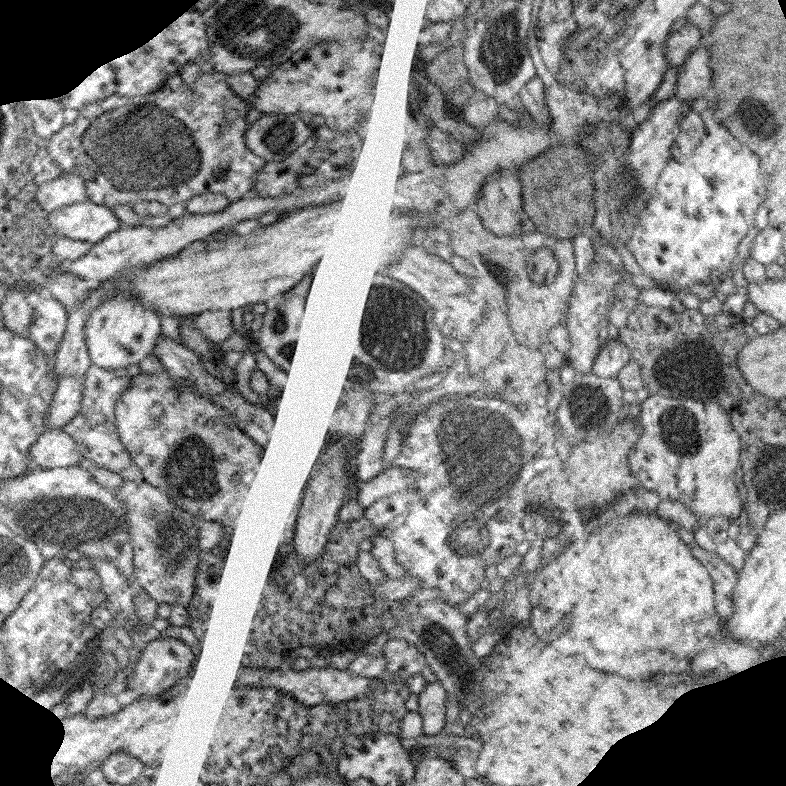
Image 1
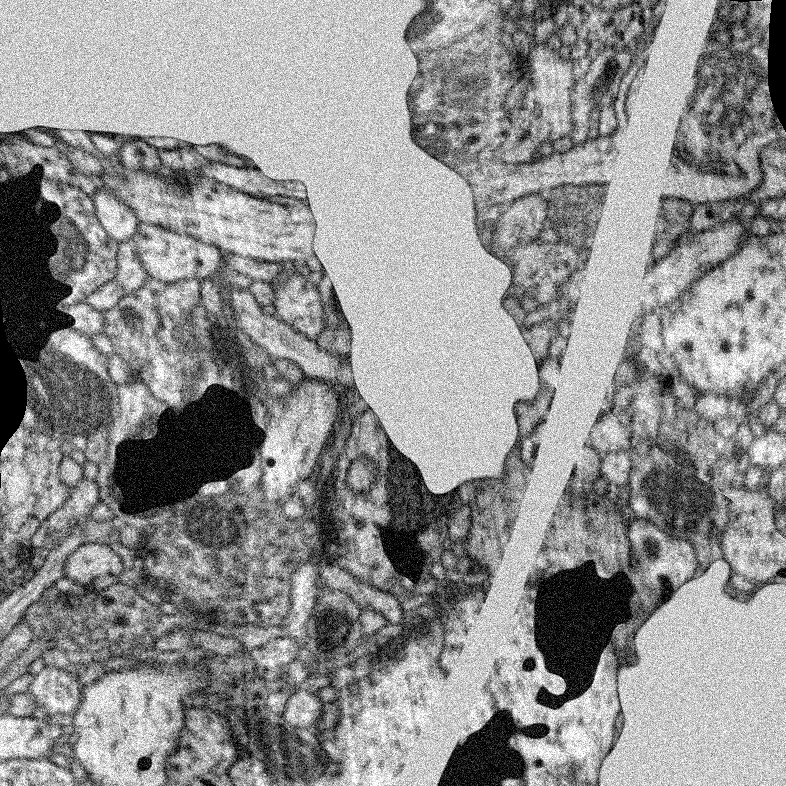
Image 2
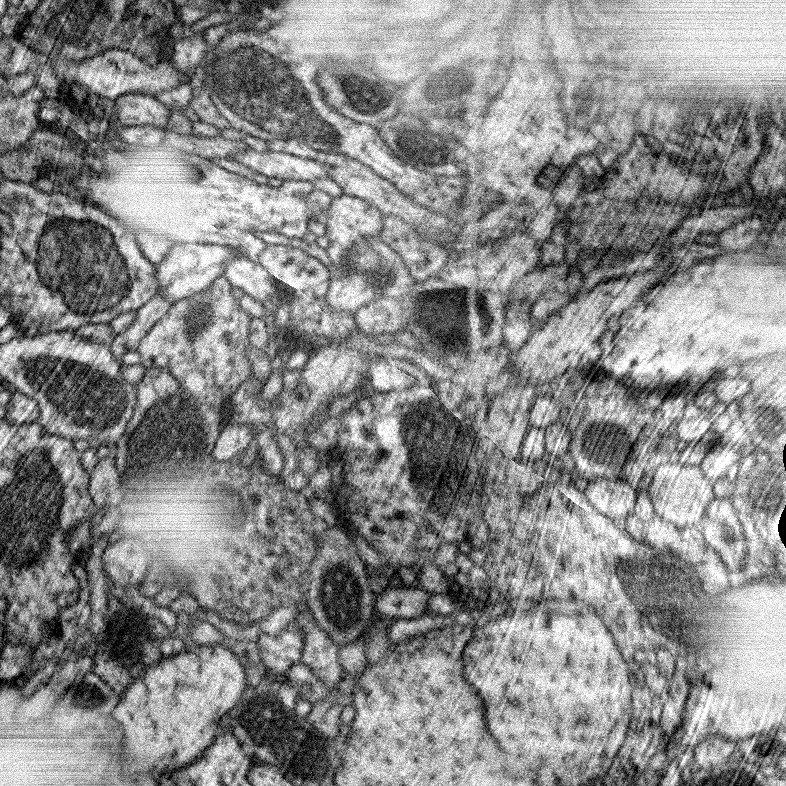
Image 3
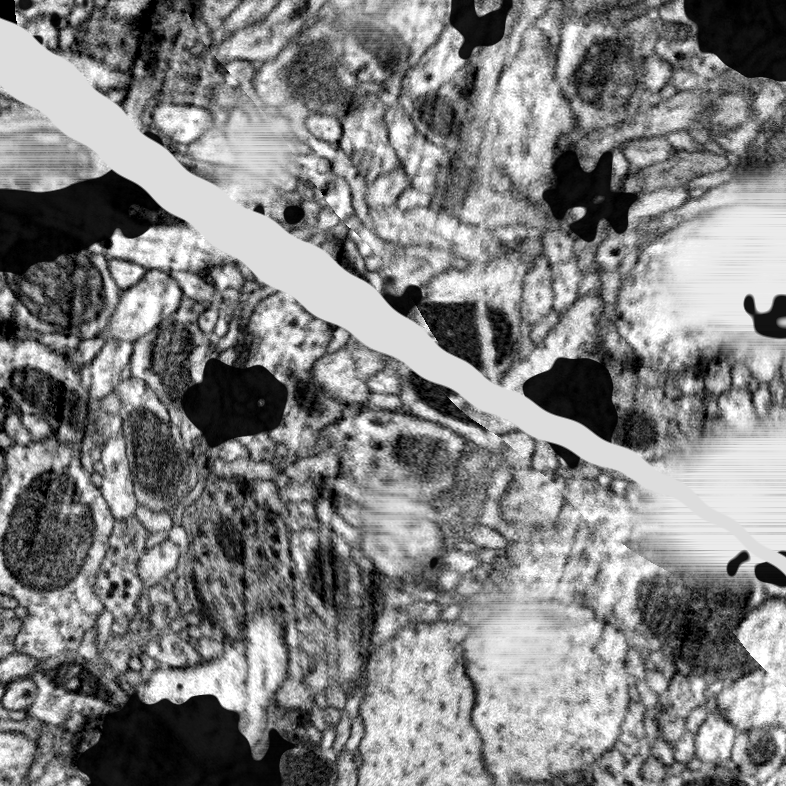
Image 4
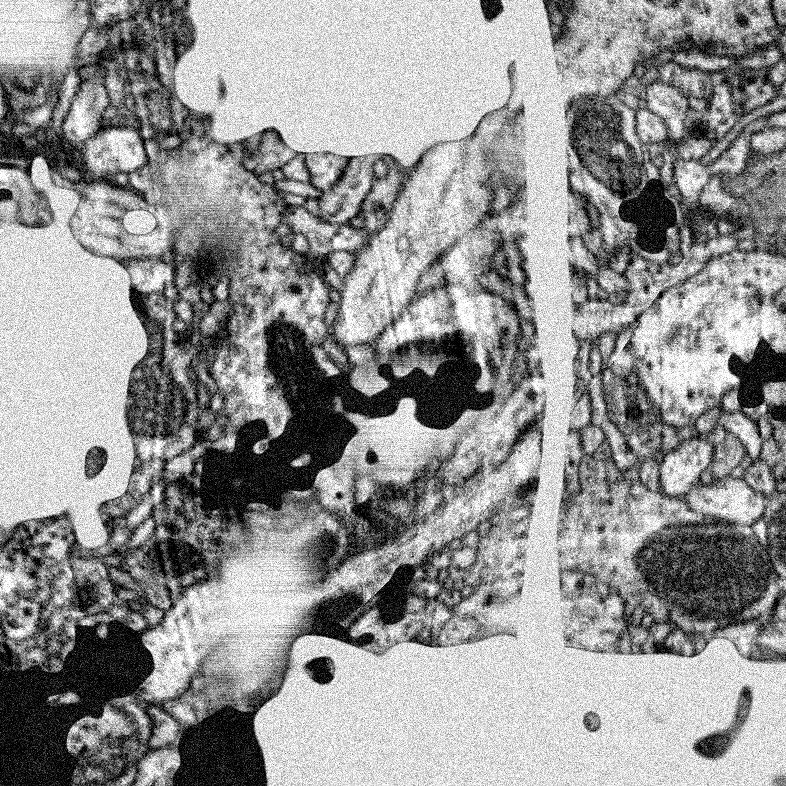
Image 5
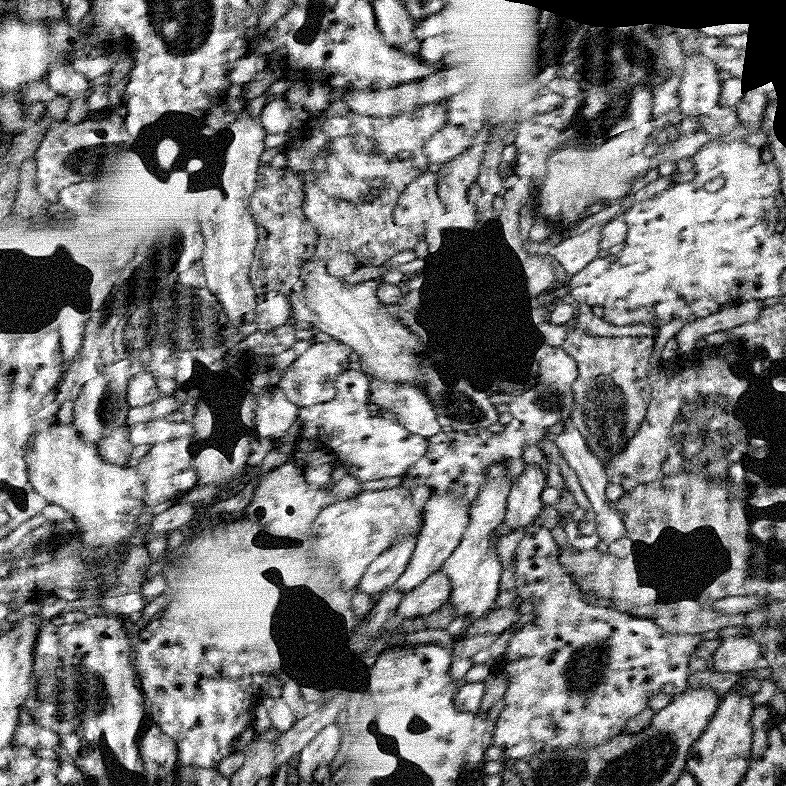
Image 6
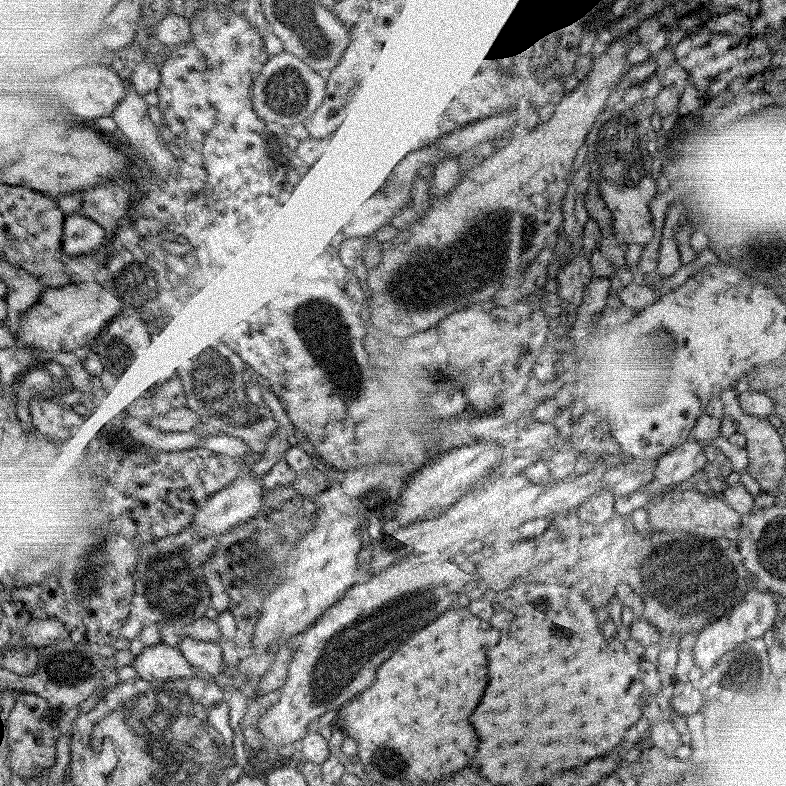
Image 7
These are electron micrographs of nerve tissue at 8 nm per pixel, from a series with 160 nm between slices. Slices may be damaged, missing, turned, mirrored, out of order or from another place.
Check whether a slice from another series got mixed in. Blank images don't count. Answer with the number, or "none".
6

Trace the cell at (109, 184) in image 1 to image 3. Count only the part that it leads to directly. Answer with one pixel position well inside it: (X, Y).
(260, 83)

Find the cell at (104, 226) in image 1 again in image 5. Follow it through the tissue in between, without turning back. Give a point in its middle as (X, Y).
(114, 150)

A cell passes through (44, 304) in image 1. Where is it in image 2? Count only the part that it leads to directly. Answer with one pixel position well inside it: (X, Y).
(117, 219)

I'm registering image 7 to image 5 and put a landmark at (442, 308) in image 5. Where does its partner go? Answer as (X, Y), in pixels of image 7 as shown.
(479, 318)

